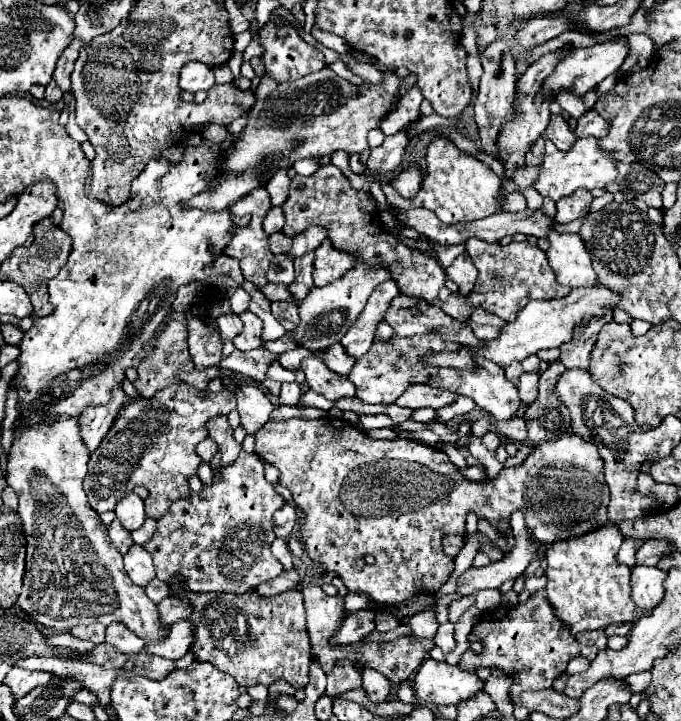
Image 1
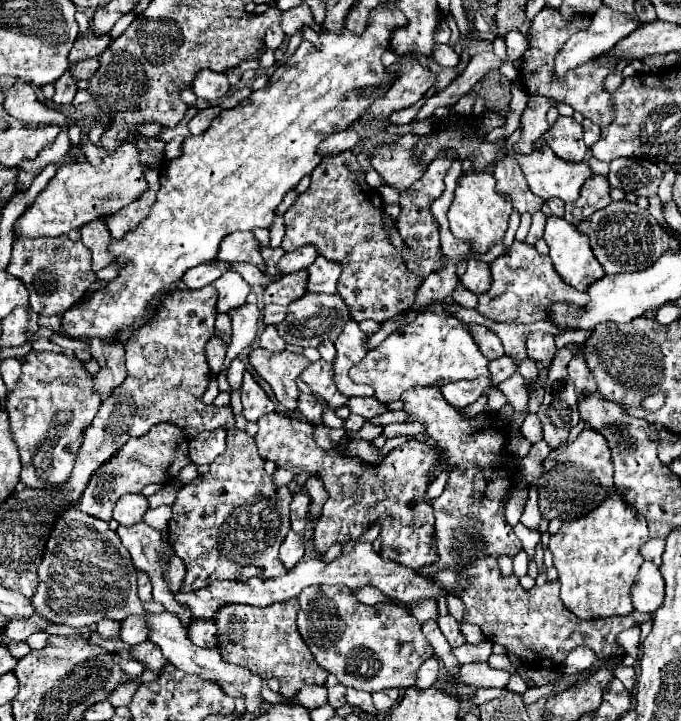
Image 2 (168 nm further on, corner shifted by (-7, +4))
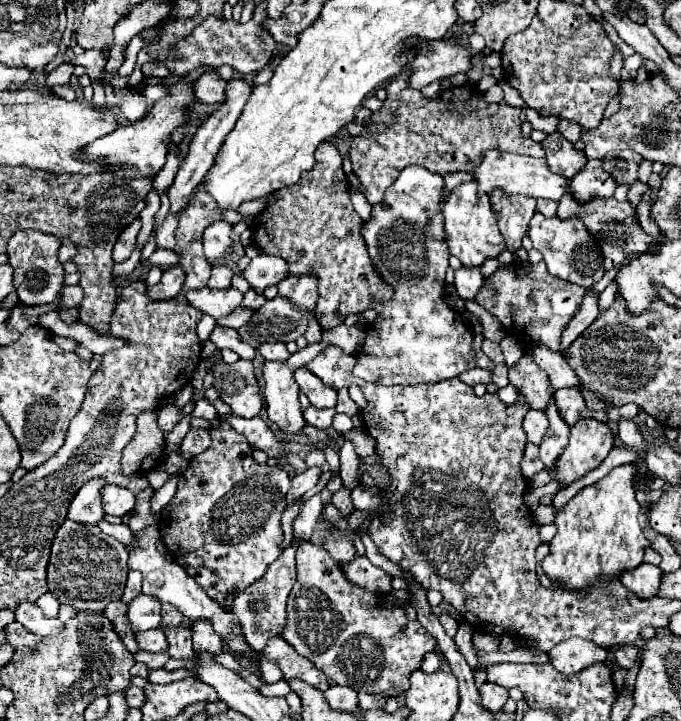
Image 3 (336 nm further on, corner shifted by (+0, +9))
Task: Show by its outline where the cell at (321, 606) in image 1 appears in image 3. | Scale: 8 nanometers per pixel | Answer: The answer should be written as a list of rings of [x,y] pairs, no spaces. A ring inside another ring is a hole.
[[[309,542],[301,544],[297,550],[297,582],[287,600],[287,622],[281,636],[305,658],[309,658],[319,670],[325,672],[335,684],[349,686],[355,692],[373,692],[397,696],[409,686],[409,674],[419,670],[425,652],[435,648],[435,640],[419,626],[419,622],[407,620],[401,606],[391,604],[379,594],[369,594],[367,590],[347,582],[337,562],[321,548]]]

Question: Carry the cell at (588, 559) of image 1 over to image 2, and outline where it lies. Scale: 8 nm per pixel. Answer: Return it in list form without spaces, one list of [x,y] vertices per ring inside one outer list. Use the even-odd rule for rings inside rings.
[[[618,489],[588,515],[574,521],[564,521],[556,535],[550,537],[548,549],[558,569],[560,599],[576,617],[588,621],[610,615],[628,615],[634,611],[630,589],[642,565],[640,547],[650,539],[646,521],[626,503]]]

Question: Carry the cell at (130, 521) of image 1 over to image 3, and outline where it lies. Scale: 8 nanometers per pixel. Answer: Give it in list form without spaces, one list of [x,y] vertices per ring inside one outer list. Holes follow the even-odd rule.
[[[113,484],[101,490],[101,498],[103,498],[105,514],[113,514],[113,516],[125,516],[135,506],[135,494],[127,488]]]

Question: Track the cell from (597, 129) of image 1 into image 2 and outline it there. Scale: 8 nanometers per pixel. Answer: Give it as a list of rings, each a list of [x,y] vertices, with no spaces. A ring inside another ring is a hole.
[[[588,119],[582,121],[582,127],[584,127],[584,143],[588,147],[592,147],[600,139],[600,127],[594,125],[594,123],[590,123]]]

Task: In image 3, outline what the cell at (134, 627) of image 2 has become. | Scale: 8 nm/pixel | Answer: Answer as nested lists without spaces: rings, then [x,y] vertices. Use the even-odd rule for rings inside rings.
[[[139,594],[139,598],[127,604],[127,618],[131,622],[133,632],[143,632],[151,628],[159,628],[161,624],[161,602],[147,594]]]

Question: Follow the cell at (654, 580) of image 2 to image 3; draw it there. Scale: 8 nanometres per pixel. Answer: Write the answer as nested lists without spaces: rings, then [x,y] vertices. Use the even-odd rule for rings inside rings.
[[[641,564],[639,568],[635,568],[631,574],[623,574],[623,586],[633,592],[637,598],[653,598],[659,592],[659,584],[661,584],[661,568],[653,566],[653,564]]]

